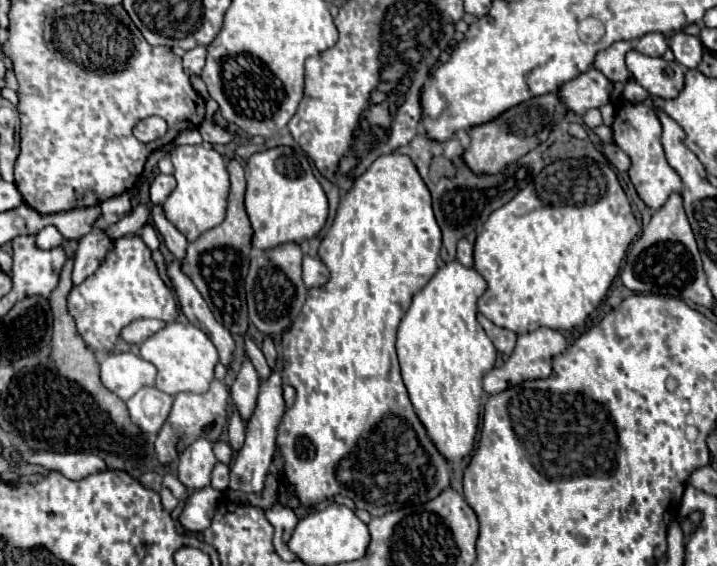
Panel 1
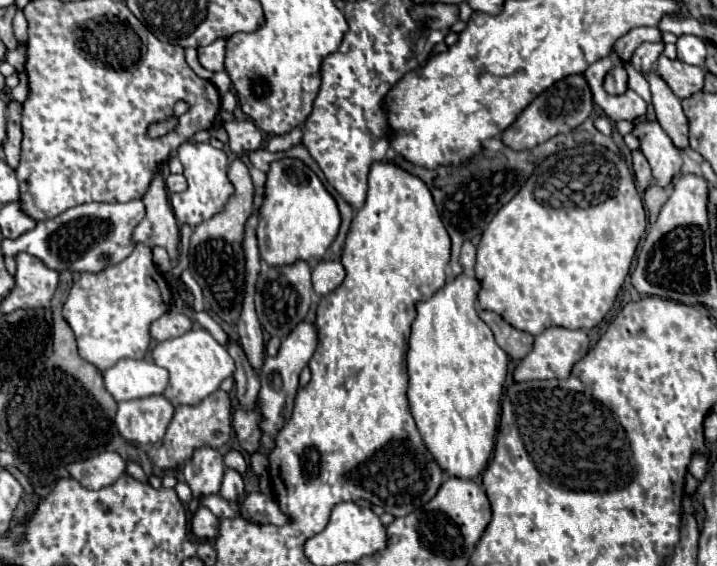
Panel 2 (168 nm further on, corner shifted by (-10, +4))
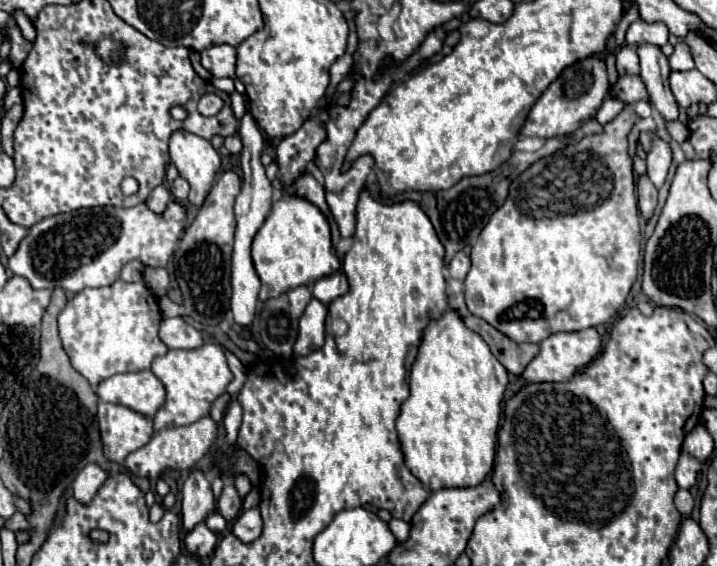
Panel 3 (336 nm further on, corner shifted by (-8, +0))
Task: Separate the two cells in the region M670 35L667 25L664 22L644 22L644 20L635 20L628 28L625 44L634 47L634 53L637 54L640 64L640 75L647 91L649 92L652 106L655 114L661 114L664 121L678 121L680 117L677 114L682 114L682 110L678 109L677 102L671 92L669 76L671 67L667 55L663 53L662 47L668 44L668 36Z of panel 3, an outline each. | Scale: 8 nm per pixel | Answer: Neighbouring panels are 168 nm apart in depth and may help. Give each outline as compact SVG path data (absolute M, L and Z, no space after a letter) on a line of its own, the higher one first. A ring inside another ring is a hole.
M635 20L628 28L625 44L635 47L641 43L653 44L663 47L668 44L670 35L667 25L664 22L644 22Z
M641 43L634 47L640 64L640 75L649 92L655 114L661 114L664 121L678 121L682 110L671 92L669 76L671 67L662 47Z

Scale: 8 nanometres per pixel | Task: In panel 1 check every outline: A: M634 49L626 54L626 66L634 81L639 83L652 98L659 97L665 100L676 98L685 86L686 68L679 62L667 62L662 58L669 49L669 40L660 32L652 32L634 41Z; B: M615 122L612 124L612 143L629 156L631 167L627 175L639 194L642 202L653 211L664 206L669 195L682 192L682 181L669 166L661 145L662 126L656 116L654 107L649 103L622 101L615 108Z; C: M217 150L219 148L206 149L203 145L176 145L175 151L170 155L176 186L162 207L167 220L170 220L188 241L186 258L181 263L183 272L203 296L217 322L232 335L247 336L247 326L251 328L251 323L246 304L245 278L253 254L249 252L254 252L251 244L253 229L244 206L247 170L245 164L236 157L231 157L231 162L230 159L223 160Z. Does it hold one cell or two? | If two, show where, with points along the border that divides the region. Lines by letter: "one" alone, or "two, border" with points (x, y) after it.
A: two, border (634, 49), (647, 55), (661, 57)
B: one
C: two, border (227, 160), (225, 169), (229, 189), (224, 218), (188, 242)

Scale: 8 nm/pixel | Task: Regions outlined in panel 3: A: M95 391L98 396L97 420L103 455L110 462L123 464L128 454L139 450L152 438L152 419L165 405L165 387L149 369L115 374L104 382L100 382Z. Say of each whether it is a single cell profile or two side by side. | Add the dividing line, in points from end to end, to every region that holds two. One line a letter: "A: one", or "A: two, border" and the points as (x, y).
A: two, border (98, 399), (110, 403), (120, 403), (151, 419)

